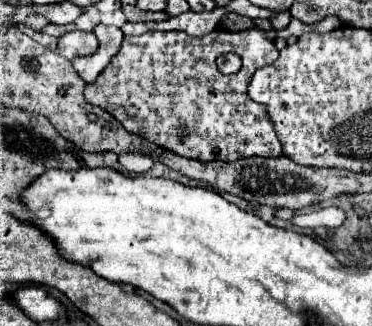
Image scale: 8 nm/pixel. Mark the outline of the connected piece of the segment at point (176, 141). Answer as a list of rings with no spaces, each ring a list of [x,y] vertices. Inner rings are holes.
[[[216,29],[200,39],[178,31],[148,31],[138,37],[124,37],[120,51],[112,57],[102,75],[94,83],[86,85],[84,95],[90,103],[114,115],[126,131],[142,135],[144,139],[188,159],[236,161],[254,155],[280,157],[282,147],[270,119],[266,117],[266,107],[254,103],[246,91],[254,71],[274,63],[276,57],[278,49],[270,39],[264,37],[262,29],[248,29],[240,33]],[[230,51],[240,55],[242,69],[234,75],[222,75],[216,67],[216,57]]]

